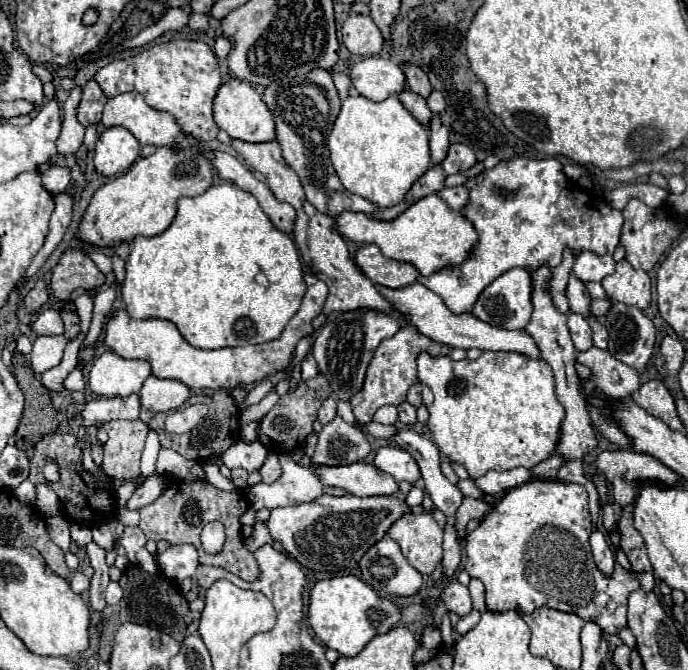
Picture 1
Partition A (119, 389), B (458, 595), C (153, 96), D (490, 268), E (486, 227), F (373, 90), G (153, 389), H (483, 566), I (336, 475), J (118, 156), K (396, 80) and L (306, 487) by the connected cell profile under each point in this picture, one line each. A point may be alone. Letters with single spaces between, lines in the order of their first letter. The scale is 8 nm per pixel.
A
B
C
D E
F K
G
H
I
J
L

